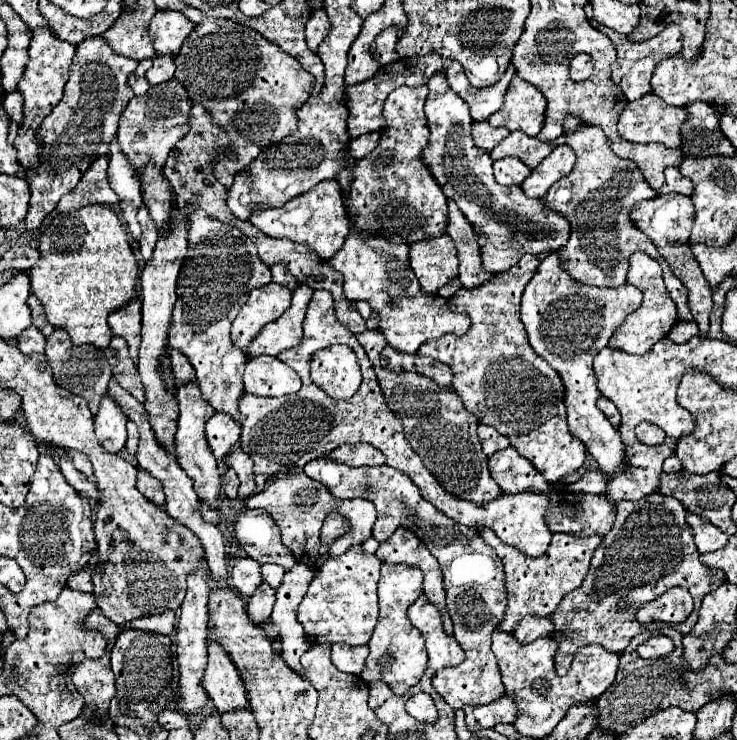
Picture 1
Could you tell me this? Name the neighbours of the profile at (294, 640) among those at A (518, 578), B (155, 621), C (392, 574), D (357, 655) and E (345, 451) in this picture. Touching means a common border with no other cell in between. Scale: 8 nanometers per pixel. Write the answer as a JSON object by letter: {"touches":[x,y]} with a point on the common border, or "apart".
{"A":"apart","B":"apart","C":"apart","D":"apart","E":"apart"}

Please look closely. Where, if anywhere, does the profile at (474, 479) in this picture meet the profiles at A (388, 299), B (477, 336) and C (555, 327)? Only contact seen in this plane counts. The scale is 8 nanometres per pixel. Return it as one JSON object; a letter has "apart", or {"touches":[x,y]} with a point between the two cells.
{"A":{"touches":[384,335]},"B":{"touches":[465,407]},"C":"apart"}

